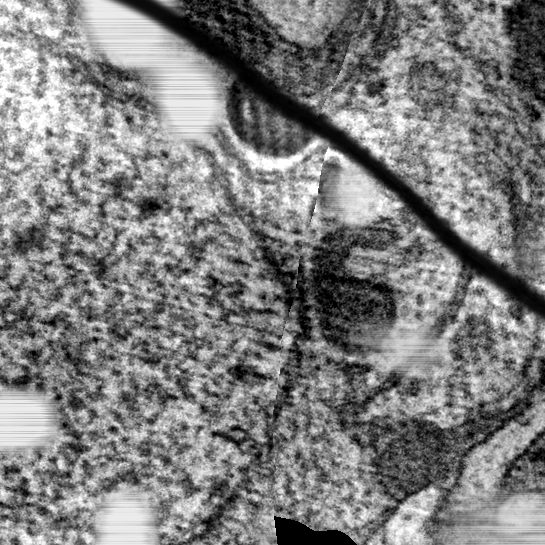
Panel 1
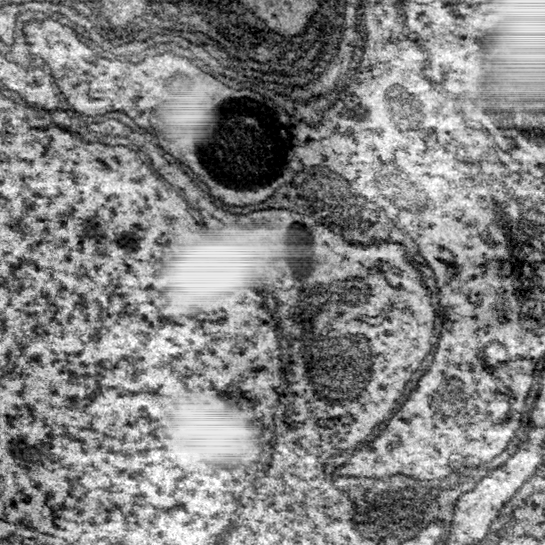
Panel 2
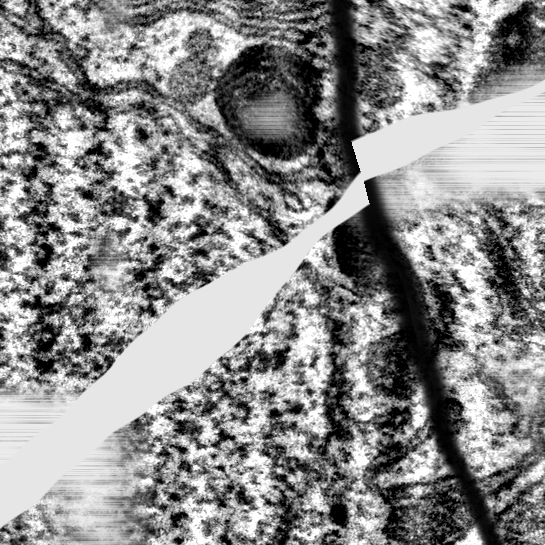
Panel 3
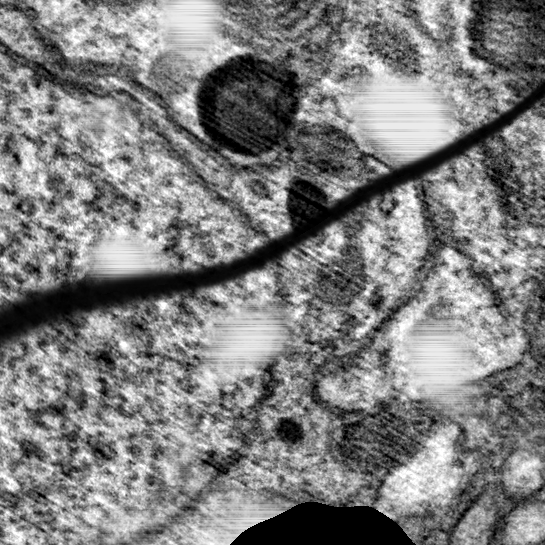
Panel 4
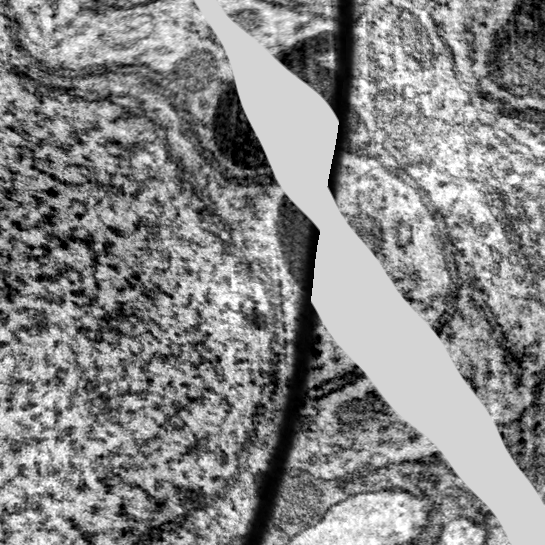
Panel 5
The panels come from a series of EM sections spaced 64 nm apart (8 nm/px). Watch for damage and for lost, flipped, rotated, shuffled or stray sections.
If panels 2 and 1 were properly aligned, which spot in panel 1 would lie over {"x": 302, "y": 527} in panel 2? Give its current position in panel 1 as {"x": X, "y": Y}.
{"x": 310, "y": 474}

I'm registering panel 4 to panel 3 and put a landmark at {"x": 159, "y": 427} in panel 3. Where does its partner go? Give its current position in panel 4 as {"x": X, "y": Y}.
{"x": 95, "y": 322}

